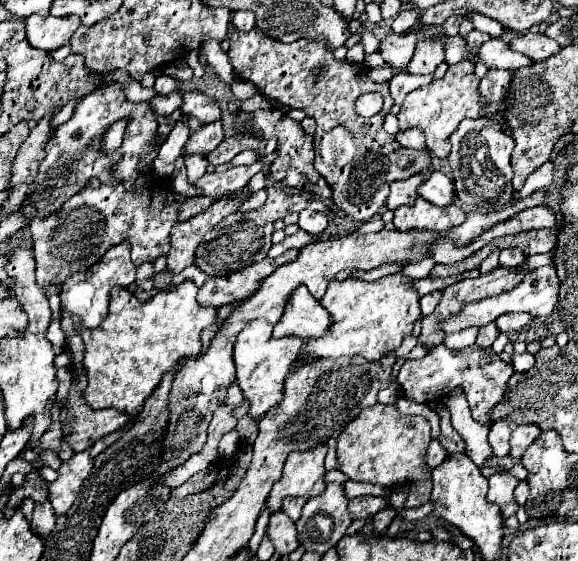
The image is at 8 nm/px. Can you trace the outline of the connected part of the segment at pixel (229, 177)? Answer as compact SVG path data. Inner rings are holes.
M260 159L258 163L246 165L246 167L230 167L224 173L206 173L194 187L200 189L200 195L208 195L212 199L224 195L224 193L234 193L244 189L244 185L266 167L266 163Z

